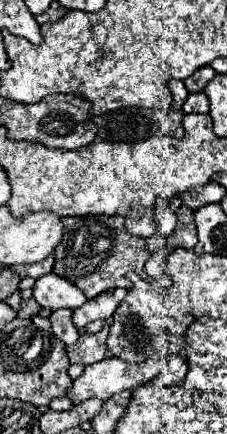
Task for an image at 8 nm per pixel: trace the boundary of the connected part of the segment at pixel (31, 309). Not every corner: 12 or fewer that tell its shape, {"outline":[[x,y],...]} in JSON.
{"outline":[[35,299],[21,301],[17,317],[25,319],[39,313]]}

